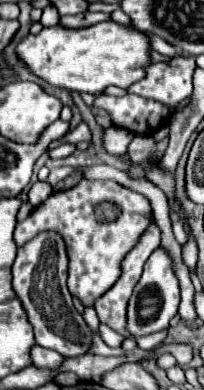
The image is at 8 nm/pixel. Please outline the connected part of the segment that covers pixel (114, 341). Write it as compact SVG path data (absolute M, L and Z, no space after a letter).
M99 324L99 334L101 334L103 342L105 342L107 346L111 346L111 348L121 346L121 342L123 342L123 336L117 334L115 330L111 330L107 324Z

